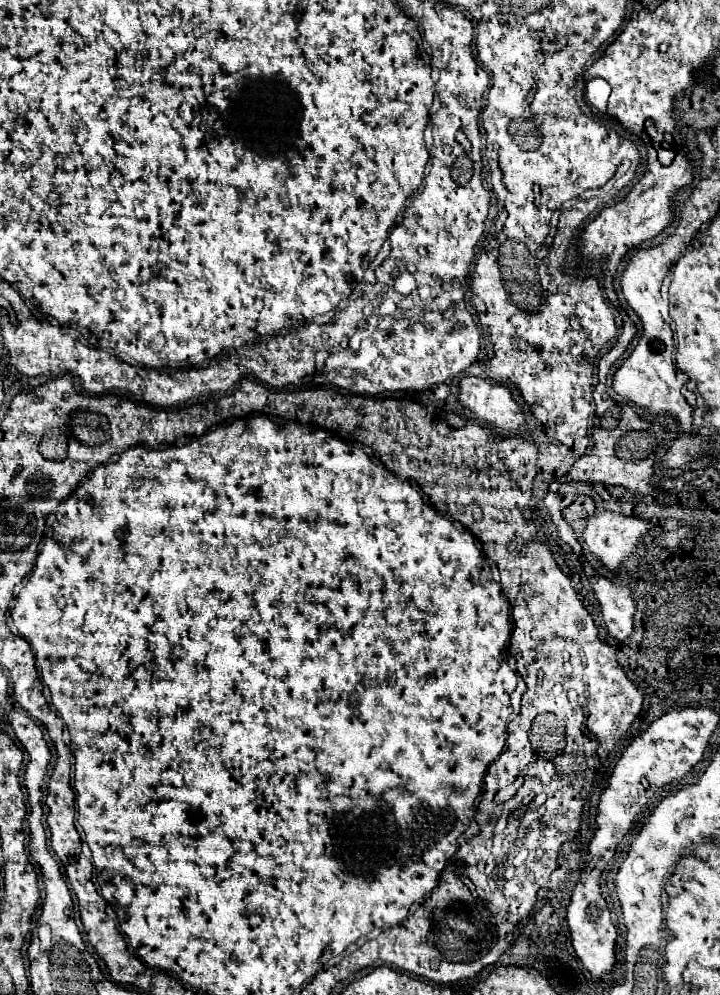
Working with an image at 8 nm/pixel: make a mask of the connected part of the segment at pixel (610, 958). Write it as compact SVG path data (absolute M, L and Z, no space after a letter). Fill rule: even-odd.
M576 886L572 894L572 902L568 906L568 928L572 944L582 960L582 964L594 974L604 976L614 970L616 964L616 928L610 920L608 904L600 892L600 888L584 888Z

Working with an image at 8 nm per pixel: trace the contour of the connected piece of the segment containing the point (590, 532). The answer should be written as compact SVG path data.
M596 508L586 520L588 520L588 526L584 530L584 542L592 552L592 556L596 556L610 572L616 572L622 566L622 562L636 550L636 544L642 540L642 536L652 530L650 522L630 518L622 512L612 512L604 508Z

